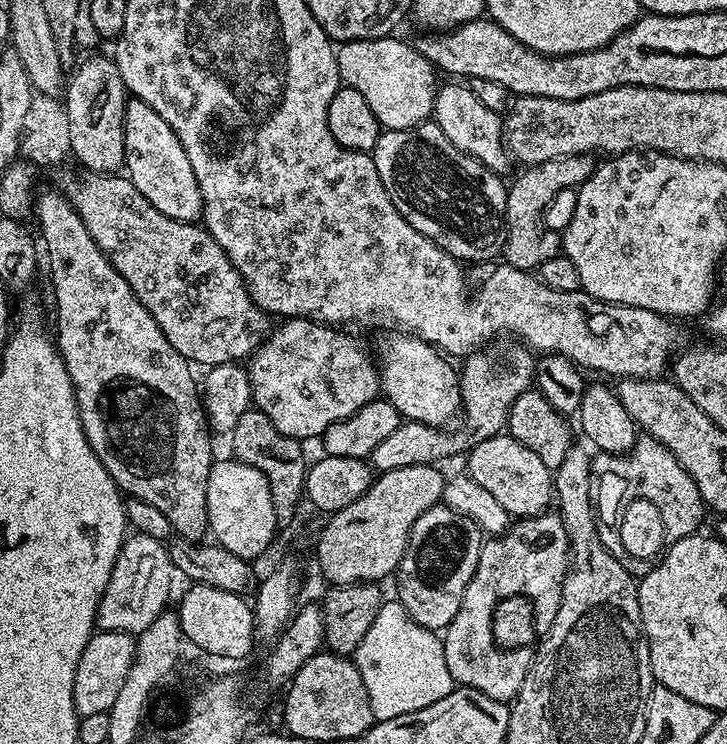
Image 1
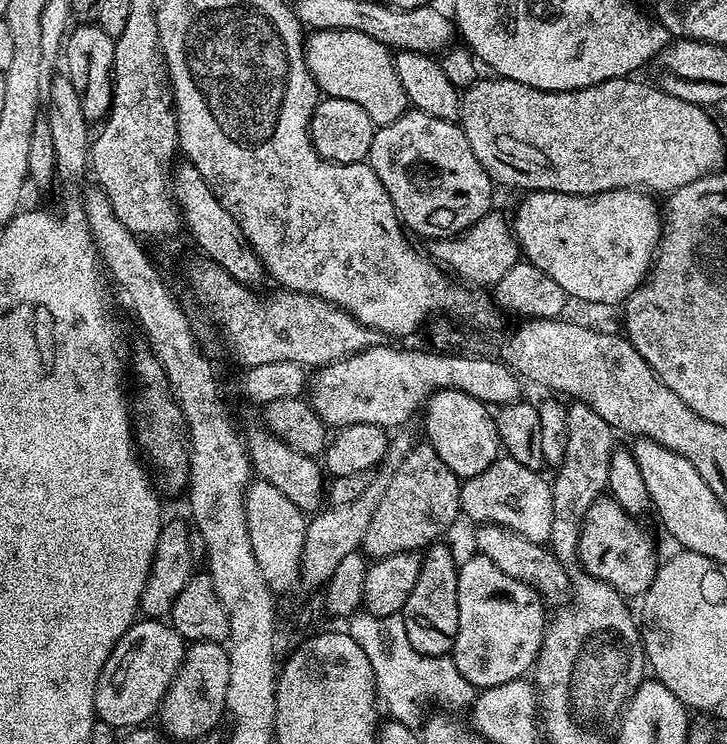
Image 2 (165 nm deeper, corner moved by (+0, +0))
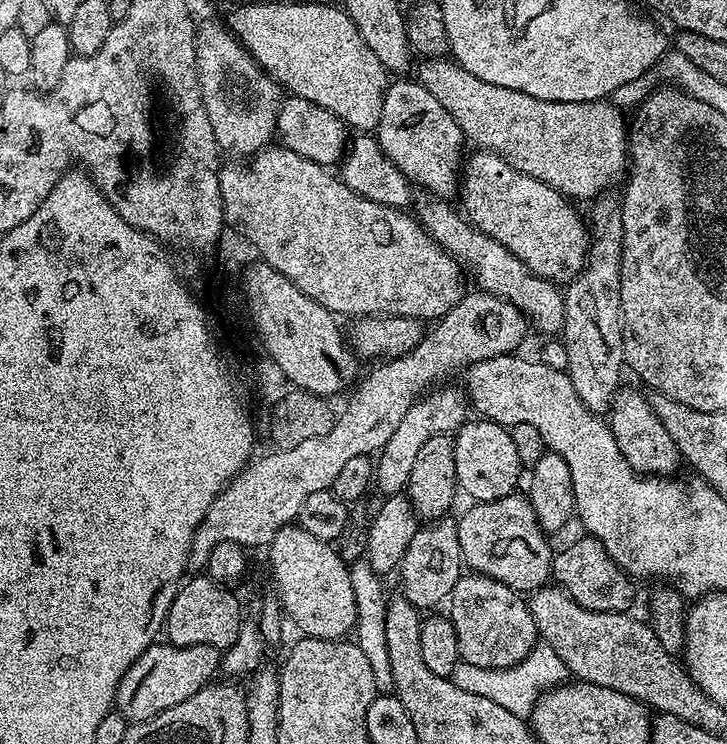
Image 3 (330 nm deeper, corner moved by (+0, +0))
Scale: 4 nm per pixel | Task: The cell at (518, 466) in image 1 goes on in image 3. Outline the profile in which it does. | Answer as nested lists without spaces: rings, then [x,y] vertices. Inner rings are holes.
[[[513,494],[490,502],[476,502],[471,507],[472,509],[464,517],[456,520],[461,561],[467,567],[469,564],[472,567],[469,569],[475,575],[494,578],[521,594],[530,594],[545,587],[552,575],[554,548],[548,545],[549,537],[540,528],[540,523],[530,506],[527,495]]]

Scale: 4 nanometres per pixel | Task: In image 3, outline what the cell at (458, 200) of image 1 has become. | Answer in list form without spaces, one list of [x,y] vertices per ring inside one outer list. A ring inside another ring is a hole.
[[[396,78],[389,83],[382,102],[380,125],[374,130],[376,141],[409,184],[421,184],[427,195],[437,198],[455,197],[462,176],[462,161],[466,156],[465,134],[458,122],[446,114],[446,106],[442,106],[426,86],[412,78],[404,79],[408,78]]]

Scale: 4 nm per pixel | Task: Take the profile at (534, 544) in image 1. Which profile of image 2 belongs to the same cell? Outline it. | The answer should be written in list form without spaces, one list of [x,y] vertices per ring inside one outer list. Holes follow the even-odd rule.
[[[472,554],[468,561],[458,568],[458,634],[450,653],[452,661],[458,666],[458,674],[466,678],[477,690],[502,686],[502,682],[521,679],[533,671],[536,655],[544,641],[546,616],[545,601],[530,584],[510,578],[490,558]]]

